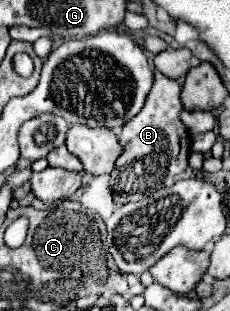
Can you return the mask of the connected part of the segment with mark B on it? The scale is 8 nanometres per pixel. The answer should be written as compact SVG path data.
M156 72L154 86L148 94L144 108L124 126L120 134L120 144L124 146L124 152L118 158L110 180L116 192L118 206L148 196L150 192L162 188L168 178L174 178L188 168L190 134L180 120L180 88L182 84L178 80L170 80Z

